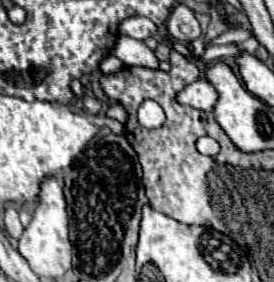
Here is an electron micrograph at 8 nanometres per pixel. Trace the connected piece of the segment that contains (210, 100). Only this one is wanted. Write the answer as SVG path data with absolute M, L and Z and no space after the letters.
M205 76L187 84L181 90L181 94L177 96L177 100L181 100L181 104L193 106L197 110L213 110L217 104L217 98L219 98L217 90L213 88L213 84Z

